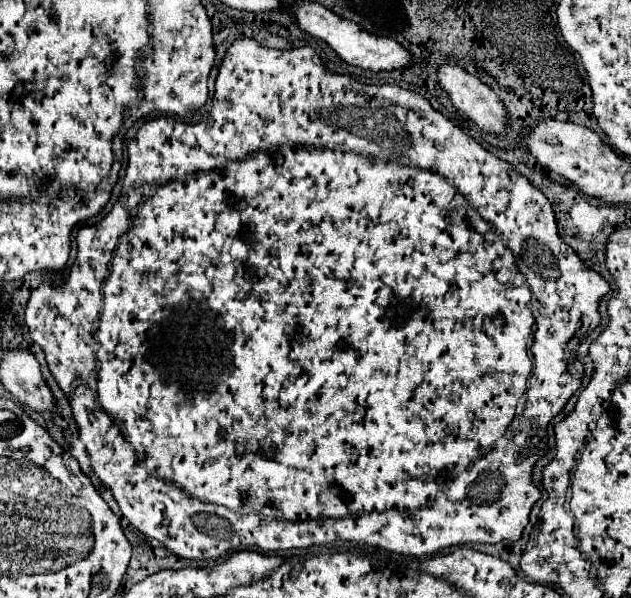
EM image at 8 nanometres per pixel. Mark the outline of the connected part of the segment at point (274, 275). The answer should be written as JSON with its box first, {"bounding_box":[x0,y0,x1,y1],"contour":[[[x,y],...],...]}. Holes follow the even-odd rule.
{"bounding_box":[24,36,612,560],"contour":[[[244,36],[244,38],[238,38],[238,40],[234,40],[234,42],[232,42],[232,44],[230,44],[230,46],[228,46],[228,50],[226,50],[226,56],[224,56],[224,60],[222,60],[222,66],[220,66],[220,72],[218,72],[218,78],[216,78],[216,90],[214,90],[214,100],[212,100],[212,108],[210,108],[210,116],[208,116],[208,120],[205,120],[205,121],[202,121],[202,122],[198,122],[198,124],[188,124],[188,123],[183,123],[183,122],[178,122],[178,121],[176,121],[176,120],[175,120],[175,119],[173,119],[173,118],[171,118],[171,117],[168,117],[168,116],[160,116],[160,118],[154,118],[154,120],[150,120],[150,122],[144,122],[144,124],[142,124],[142,126],[140,126],[140,130],[138,130],[138,132],[136,132],[136,136],[134,136],[134,138],[132,138],[132,140],[130,140],[130,142],[128,142],[128,156],[130,156],[130,158],[128,158],[128,168],[126,168],[126,176],[124,176],[124,178],[122,178],[122,192],[120,192],[120,198],[118,198],[118,202],[116,202],[116,204],[114,204],[114,208],[112,208],[112,210],[110,210],[110,212],[108,212],[108,214],[106,214],[106,216],[104,216],[104,218],[102,218],[102,220],[100,220],[100,222],[96,222],[96,224],[90,224],[90,226],[82,226],[82,228],[80,228],[80,230],[78,230],[78,234],[76,234],[76,244],[78,244],[78,256],[76,256],[76,260],[74,260],[74,264],[72,264],[72,268],[70,268],[70,274],[68,274],[68,280],[66,280],[66,282],[64,282],[64,284],[62,284],[62,286],[60,286],[60,284],[54,284],[54,282],[48,282],[48,284],[46,284],[46,282],[42,282],[42,284],[40,284],[40,286],[38,286],[38,288],[36,288],[36,290],[32,290],[32,296],[30,296],[30,300],[28,300],[28,312],[26,312],[26,310],[24,310],[24,318],[26,318],[26,326],[28,326],[28,330],[30,330],[30,338],[32,338],[32,340],[34,340],[34,342],[36,342],[36,344],[38,344],[38,346],[40,346],[40,348],[42,348],[42,350],[44,350],[44,354],[46,354],[46,362],[48,362],[48,368],[50,368],[50,372],[52,372],[52,376],[54,376],[54,380],[56,380],[56,382],[58,382],[58,386],[60,386],[60,388],[62,388],[62,392],[64,392],[64,394],[66,394],[66,398],[68,398],[68,402],[70,402],[70,406],[72,406],[72,418],[74,418],[74,422],[76,422],[76,426],[78,426],[78,438],[80,438],[80,442],[82,442],[82,444],[84,444],[84,448],[86,448],[86,454],[88,454],[88,456],[90,456],[90,464],[92,464],[92,470],[94,470],[94,472],[96,472],[96,476],[98,476],[98,478],[100,478],[100,480],[102,480],[102,484],[104,484],[104,486],[106,486],[106,488],[110,488],[110,490],[112,490],[112,494],[114,494],[114,498],[116,498],[116,502],[118,502],[118,504],[120,504],[120,510],[122,510],[122,516],[124,516],[124,518],[128,518],[128,522],[130,522],[130,524],[132,524],[132,526],[134,526],[134,528],[136,528],[136,530],[140,530],[140,532],[142,532],[142,534],[144,534],[144,536],[148,536],[148,538],[154,538],[154,540],[158,540],[158,542],[162,542],[162,544],[164,544],[164,546],[166,546],[166,548],[168,548],[168,550],[170,550],[170,552],[174,552],[174,554],[176,554],[176,556],[180,556],[180,558],[190,558],[190,560],[204,560],[204,558],[206,558],[206,560],[216,560],[216,558],[220,558],[220,556],[222,556],[222,554],[226,554],[226,552],[232,552],[232,550],[236,550],[236,548],[238,548],[238,550],[240,550],[240,548],[260,548],[260,550],[264,550],[264,552],[274,552],[274,550],[288,550],[288,548],[308,548],[308,546],[314,546],[314,544],[324,544],[324,542],[332,542],[332,540],[350,540],[350,542],[364,542],[364,544],[370,544],[370,546],[380,546],[380,548],[384,548],[384,550],[390,550],[390,552],[398,552],[398,554],[410,554],[410,556],[418,556],[418,558],[420,558],[420,556],[430,556],[430,554],[436,554],[436,552],[440,552],[440,550],[444,550],[444,548],[450,548],[450,546],[460,546],[460,544],[468,544],[468,542],[482,542],[482,544],[498,544],[498,542],[502,542],[502,540],[510,540],[510,542],[516,542],[516,540],[518,540],[518,538],[520,538],[520,534],[522,534],[522,530],[524,530],[524,528],[526,528],[526,524],[528,524],[528,514],[530,514],[530,510],[532,510],[532,506],[534,506],[534,502],[536,502],[536,500],[538,500],[538,498],[540,498],[540,490],[538,490],[538,488],[536,488],[536,486],[534,486],[534,484],[532,484],[532,468],[534,468],[534,464],[536,464],[536,460],[540,460],[540,458],[544,458],[544,456],[546,456],[546,452],[548,452],[548,440],[546,440],[546,424],[548,424],[548,420],[550,420],[550,418],[554,418],[554,416],[556,416],[556,414],[558,414],[558,412],[560,412],[560,410],[562,410],[562,408],[564,408],[564,404],[566,404],[566,402],[568,402],[568,400],[570,400],[570,398],[572,398],[572,394],[574,394],[574,392],[576,392],[576,390],[578,390],[578,388],[580,388],[580,386],[582,386],[582,378],[584,378],[584,364],[582,364],[582,362],[578,362],[578,360],[576,360],[576,358],[574,358],[574,356],[572,356],[572,354],[570,354],[570,352],[568,352],[568,344],[570,344],[570,340],[572,340],[572,338],[574,338],[574,334],[576,334],[576,332],[578,332],[578,330],[580,330],[580,326],[582,326],[582,318],[584,318],[584,316],[592,316],[592,320],[600,320],[600,312],[598,312],[598,306],[600,306],[600,300],[602,300],[602,298],[604,298],[604,296],[606,296],[606,294],[608,294],[608,292],[612,292],[612,288],[610,288],[610,284],[608,284],[608,282],[606,282],[606,280],[604,280],[604,278],[602,278],[602,276],[600,276],[600,274],[598,274],[598,272],[594,272],[594,270],[590,270],[590,268],[588,268],[588,266],[586,266],[586,264],[584,264],[584,262],[582,262],[582,260],[580,260],[580,256],[578,256],[578,254],[576,254],[576,252],[574,252],[574,250],[572,250],[572,248],[570,248],[570,246],[566,246],[566,244],[564,244],[564,242],[562,242],[562,238],[560,238],[560,236],[558,236],[558,228],[556,228],[556,218],[554,218],[554,210],[552,210],[552,204],[550,204],[550,202],[548,202],[548,198],[546,198],[546,196],[544,196],[544,194],[542,194],[542,192],[540,192],[540,190],[538,190],[538,188],[536,188],[536,186],[532,186],[532,184],[530,184],[530,182],[528,182],[528,180],[526,180],[526,178],[524,178],[524,176],[520,176],[520,174],[518,174],[518,172],[516,172],[516,170],[514,170],[514,166],[510,166],[510,164],[508,164],[508,162],[504,162],[504,160],[500,160],[500,158],[496,158],[496,156],[494,156],[494,154],[490,154],[490,152],[488,152],[488,150],[484,150],[484,148],[482,148],[482,146],[480,146],[480,144],[478,144],[478,142],[476,142],[476,140],[474,140],[474,138],[472,138],[472,136],[468,136],[468,134],[464,134],[464,132],[462,132],[462,130],[460,130],[460,128],[458,128],[458,126],[454,126],[454,124],[452,124],[452,122],[450,122],[450,120],[448,120],[448,118],[444,118],[444,116],[442,116],[442,114],[440,114],[440,112],[436,112],[436,110],[434,110],[434,108],[432,108],[432,106],[430,106],[430,102],[428,102],[428,100],[426,100],[426,98],[424,98],[424,96],[420,96],[420,94],[416,94],[416,92],[408,92],[408,90],[402,90],[402,88],[398,88],[398,86],[390,86],[390,84],[384,84],[384,86],[368,86],[368,92],[366,92],[366,86],[364,86],[364,84],[360,84],[360,82],[356,82],[356,80],[354,80],[354,78],[350,78],[350,76],[346,76],[346,74],[334,74],[334,72],[330,72],[330,70],[328,70],[328,68],[326,68],[326,66],[324,66],[324,62],[322,62],[322,58],[320,58],[320,56],[318,56],[318,52],[316,52],[316,50],[314,50],[314,48],[310,48],[310,46],[304,46],[304,48],[292,48],[292,50],[274,50],[274,48],[266,48],[266,46],[262,46],[262,44],[258,44],[258,42],[256,42],[256,40],[252,40],[252,38],[246,38],[246,36]],[[376,98],[380,98],[380,106],[384,106],[384,110],[392,110],[392,118],[396,118],[396,122],[400,122],[400,130],[404,130],[404,138],[408,138],[408,150],[384,150],[384,154],[380,154],[380,158],[376,158],[376,154],[372,154],[372,158],[368,158],[368,154],[364,154],[364,144],[368,144],[368,138],[360,138],[360,136],[358,136],[358,132],[348,132],[348,130],[346,130],[346,128],[344,128],[344,126],[336,126],[336,124],[326,124],[326,122],[324,122],[324,120],[322,120],[322,114],[324,114],[324,112],[338,112],[338,110],[340,110],[340,114],[334,114],[334,118],[340,118],[340,116],[350,116],[350,110],[354,110],[354,108],[360,108],[360,106],[368,106],[368,102],[376,102]],[[532,296],[534,296],[534,298],[536,298],[536,300],[538,300],[538,302],[540,302],[540,304],[542,304],[542,308],[546,308],[546,310],[548,310],[548,312],[546,312],[546,316],[540,316],[540,314],[538,314],[538,316],[536,316],[536,322],[538,322],[538,330],[536,330],[536,332],[534,332],[534,344],[532,344],[532,356],[534,356],[534,370],[532,370],[532,360],[530,360],[530,356],[528,356],[528,338],[530,338],[530,332],[532,332],[532,324],[534,324],[534,314],[532,314],[532,308],[530,308],[530,298],[532,298]],[[96,322],[98,322],[98,342],[100,342],[100,348],[98,348],[98,362],[100,362],[100,370],[98,370],[98,374],[96,374],[96,376],[98,376],[98,398],[100,398],[100,404],[102,404],[102,406],[104,406],[104,410],[102,410],[102,408],[100,408],[100,404],[98,404],[98,402],[96,402],[96,396],[94,396],[94,392],[92,392],[92,390],[90,390],[90,388],[88,388],[88,386],[84,386],[84,384],[82,384],[82,378],[90,378],[90,374],[92,374],[92,372],[94,372],[94,370],[96,370],[96,336],[94,336],[94,328],[96,328],[96,326],[94,326],[94,324],[96,324]],[[524,392],[526,392],[526,396],[528,396],[528,402],[526,402],[526,408],[524,408],[524,410],[522,410],[522,418],[524,418],[524,420],[528,420],[528,428],[524,428],[524,430],[514,430],[514,432],[510,432],[510,434],[506,434],[506,436],[504,436],[504,432],[506,432],[506,430],[508,430],[508,426],[510,426],[510,422],[512,422],[512,418],[514,418],[514,414],[516,414],[516,404],[518,404],[518,400],[520,400],[520,396],[522,396],[522,394],[524,394]],[[112,418],[116,418],[116,422],[118,422],[118,424],[124,424],[124,428],[126,428],[126,438],[128,438],[128,440],[126,440],[126,438],[124,438],[124,434],[120,434],[120,426],[116,426],[116,422],[114,422],[114,420],[112,420]]]}

